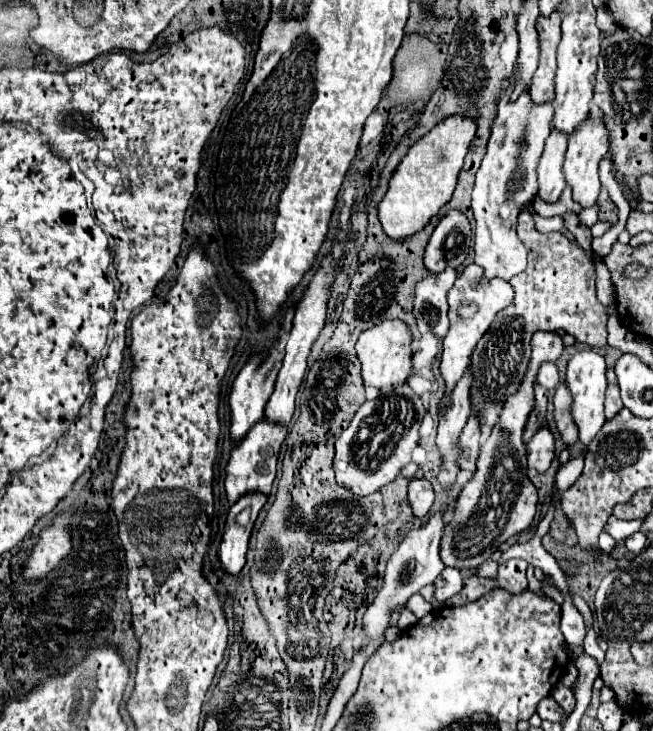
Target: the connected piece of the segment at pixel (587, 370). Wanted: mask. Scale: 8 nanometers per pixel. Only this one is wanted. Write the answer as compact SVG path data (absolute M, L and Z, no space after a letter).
M594 350L576 352L568 362L566 382L568 382L568 388L570 388L572 398L574 398L572 414L574 414L574 422L578 424L578 430L580 430L580 442L584 446L588 446L592 442L592 438L596 436L596 432L606 422L604 420L604 392L606 392L608 380L606 380L606 360L604 360L604 356L600 356Z

